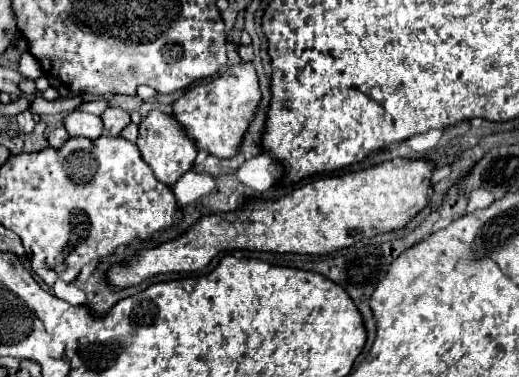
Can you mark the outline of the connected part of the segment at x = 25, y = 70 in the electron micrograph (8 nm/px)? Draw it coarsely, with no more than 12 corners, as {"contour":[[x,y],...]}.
{"contour":[[30,53],[20,57],[20,73],[26,79],[42,75],[38,61]]}

